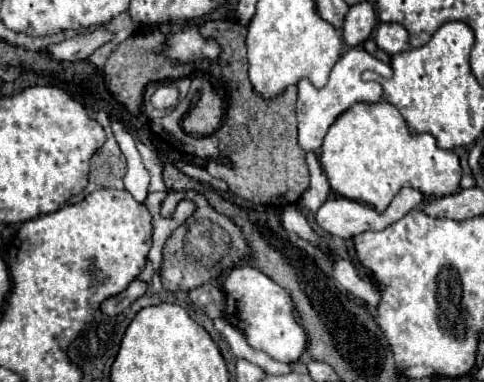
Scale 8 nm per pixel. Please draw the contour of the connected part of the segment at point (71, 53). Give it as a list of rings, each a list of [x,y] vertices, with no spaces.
[[[97,27],[95,31],[87,31],[87,33],[75,35],[73,39],[65,39],[61,43],[49,45],[45,51],[55,61],[85,61],[97,47],[107,43],[111,37],[113,35],[107,29]]]

